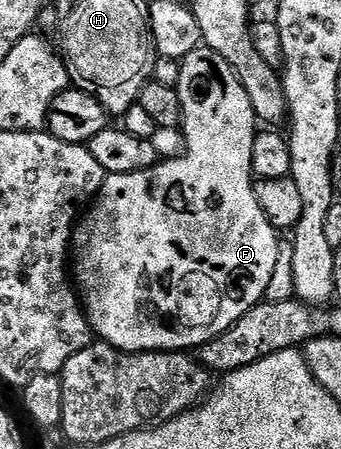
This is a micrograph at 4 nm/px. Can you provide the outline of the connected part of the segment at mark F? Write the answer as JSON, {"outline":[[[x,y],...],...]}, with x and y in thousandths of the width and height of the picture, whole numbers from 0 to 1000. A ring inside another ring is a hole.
{"outline":[[[592,98],[572,107],[572,116],[560,116],[537,131],[528,131],[531,149],[525,151],[525,187],[516,192],[519,220],[531,234],[531,278],[525,283],[537,301],[537,325],[528,347],[519,352],[490,352],[463,359],[460,367],[431,374],[419,383],[384,383],[381,388],[326,388],[311,394],[308,408],[299,410],[296,423],[273,443],[267,457],[246,470],[243,483],[229,492],[214,514],[214,537],[208,541],[208,619],[220,630],[223,644],[232,648],[235,670],[243,675],[243,688],[252,708],[261,713],[270,742],[282,746],[293,759],[323,762],[337,775],[352,780],[375,780],[384,788],[416,788],[425,780],[513,780],[522,784],[554,784],[569,775],[584,775],[607,757],[619,757],[630,748],[642,748],[666,731],[677,731],[677,722],[689,722],[701,710],[724,697],[733,686],[751,682],[757,673],[777,664],[783,650],[783,633],[795,633],[795,612],[806,606],[806,579],[818,579],[818,521],[801,510],[801,501],[783,490],[783,481],[771,481],[771,472],[760,465],[760,445],[748,445],[748,428],[742,425],[742,408],[748,390],[742,385],[742,323],[760,296],[760,265],[748,247],[736,241],[736,220],[724,214],[724,196],[713,196],[713,187],[701,178],[701,169],[689,169],[689,160],[677,151],[677,143],[666,143],[666,134],[654,134],[654,125],[642,125],[642,116],[616,111],[610,102]]]}

